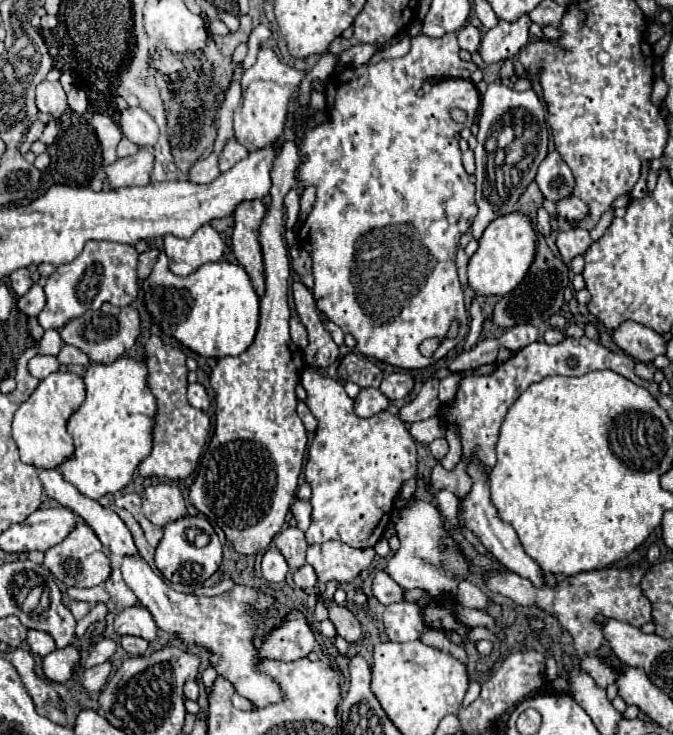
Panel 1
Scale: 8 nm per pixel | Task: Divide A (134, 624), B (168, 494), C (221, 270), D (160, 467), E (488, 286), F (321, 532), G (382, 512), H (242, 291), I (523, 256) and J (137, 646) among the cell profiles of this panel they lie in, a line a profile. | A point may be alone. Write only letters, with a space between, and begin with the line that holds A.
A
B
C H
D
E I
F G
J

